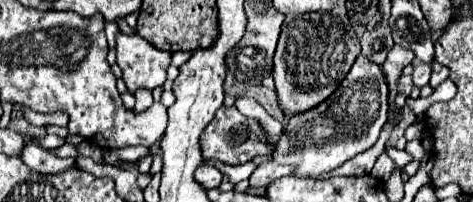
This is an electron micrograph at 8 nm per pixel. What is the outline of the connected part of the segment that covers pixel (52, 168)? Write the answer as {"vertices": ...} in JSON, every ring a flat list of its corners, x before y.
{"vertices":[[33,137,25,139,25,147,23,147,23,155,21,159,39,173,61,173,69,167,75,165,75,159,61,159,55,157,51,151,43,149,37,141,33,141]]}

